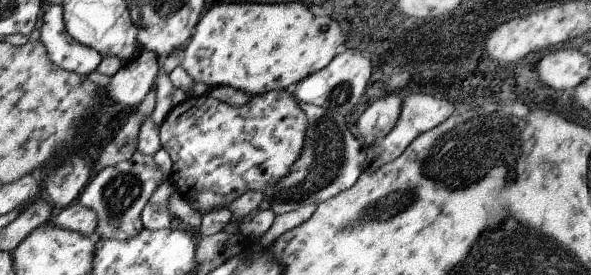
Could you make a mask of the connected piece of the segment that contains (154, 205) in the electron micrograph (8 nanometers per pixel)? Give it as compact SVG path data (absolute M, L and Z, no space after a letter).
M169 183L159 185L151 199L147 201L147 205L141 211L141 223L143 229L151 229L151 231L161 231L161 229L169 229L169 223L173 221L173 215L167 209L169 197L175 193L175 189Z

